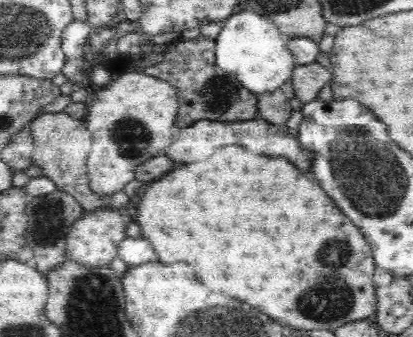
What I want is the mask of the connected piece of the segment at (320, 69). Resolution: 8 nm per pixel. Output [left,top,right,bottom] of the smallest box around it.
[291,62,332,103]

